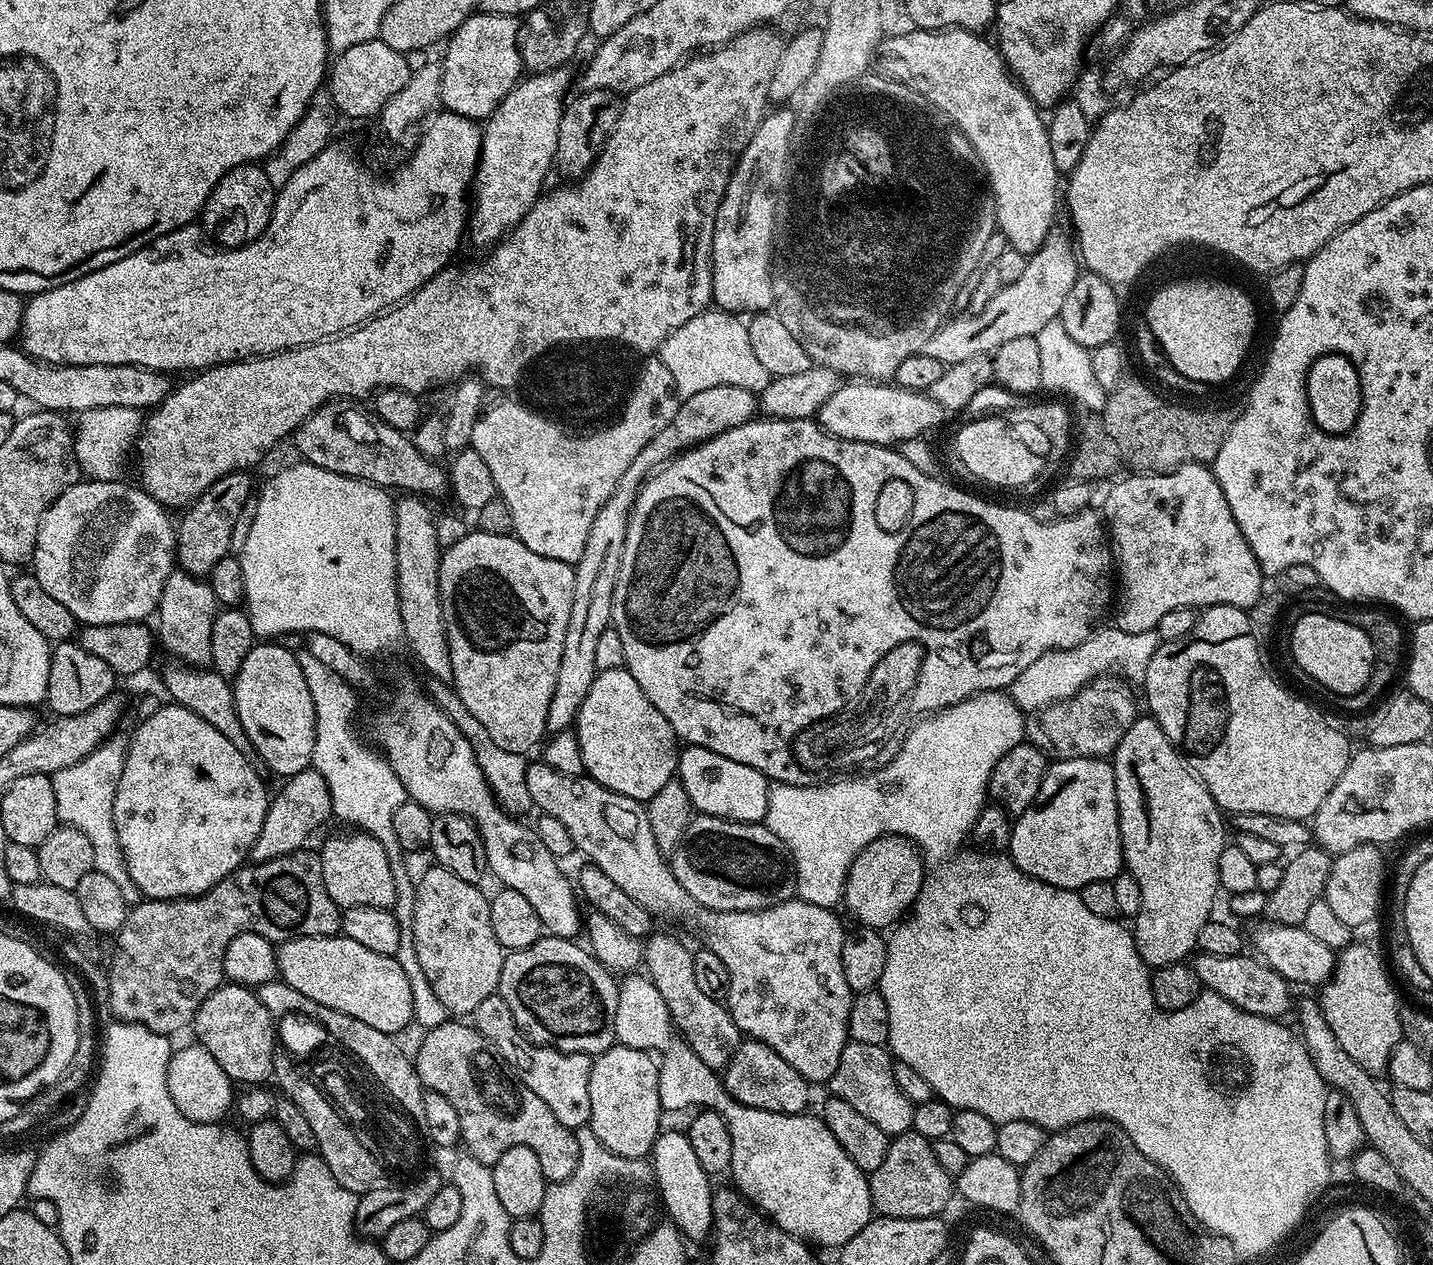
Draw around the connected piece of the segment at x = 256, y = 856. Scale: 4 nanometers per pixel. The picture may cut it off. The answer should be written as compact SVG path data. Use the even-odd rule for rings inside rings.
M309 766L303 768L298 774L287 777L283 781L284 784L280 789L275 789L274 795L268 801L268 813L264 819L264 825L260 831L260 838L254 842L250 856L253 861L273 860L279 856L285 856L291 852L299 852L305 847L304 844L312 836L315 828L320 828L327 822L328 816L333 815L332 799L330 798L330 786L326 784L326 778L322 778L322 774L318 774L316 769Z

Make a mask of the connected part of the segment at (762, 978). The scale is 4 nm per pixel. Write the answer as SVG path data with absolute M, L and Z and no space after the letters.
M543 762L529 763L526 783L533 805L540 808L543 815L562 821L566 830L570 830L570 838L574 838L576 852L588 856L584 858L599 866L625 894L638 902L638 906L652 913L653 917L685 920L688 924L697 924L705 932L703 943L722 958L730 973L726 1007L740 1033L749 1040L770 1046L774 1054L786 1058L809 1085L827 1085L831 1081L834 1070L838 1070L838 1058L842 1058L844 1045L849 1043L848 1019L854 995L850 986L846 986L846 973L842 971L842 942L846 927L832 908L793 898L753 912L711 912L690 898L672 873L671 863L665 853L658 850L658 842L654 842L648 809L641 801L612 792L587 774L562 774Z

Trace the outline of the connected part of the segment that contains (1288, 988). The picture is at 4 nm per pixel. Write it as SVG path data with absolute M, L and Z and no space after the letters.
M1200 952L1199 955L1195 957L1194 967L1201 985L1203 985L1207 991L1226 998L1228 1002L1234 1002L1234 1006L1238 1006L1250 1014L1258 1014L1271 1020L1284 1018L1284 1015L1286 1015L1291 1008L1293 1011L1294 1008L1294 1000L1292 1004L1293 985L1286 978L1282 978L1282 974L1275 972L1268 964L1264 963L1263 960L1257 958L1255 955L1252 955L1253 957L1248 955L1249 954L1241 954L1231 956L1230 958L1218 958L1218 954Z

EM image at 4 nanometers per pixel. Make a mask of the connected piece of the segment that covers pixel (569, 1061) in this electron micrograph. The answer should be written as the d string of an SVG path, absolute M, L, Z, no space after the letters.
M494 995L476 1007L474 1026L498 1050L498 1054L508 1063L517 1080L520 1080L562 1122L562 1126L579 1130L588 1124L590 1118L590 1070L593 1057L573 1052L559 1052L549 1048L547 1044L534 1044L514 1022L514 1014L510 1014L510 1006L506 1006L506 998Z

